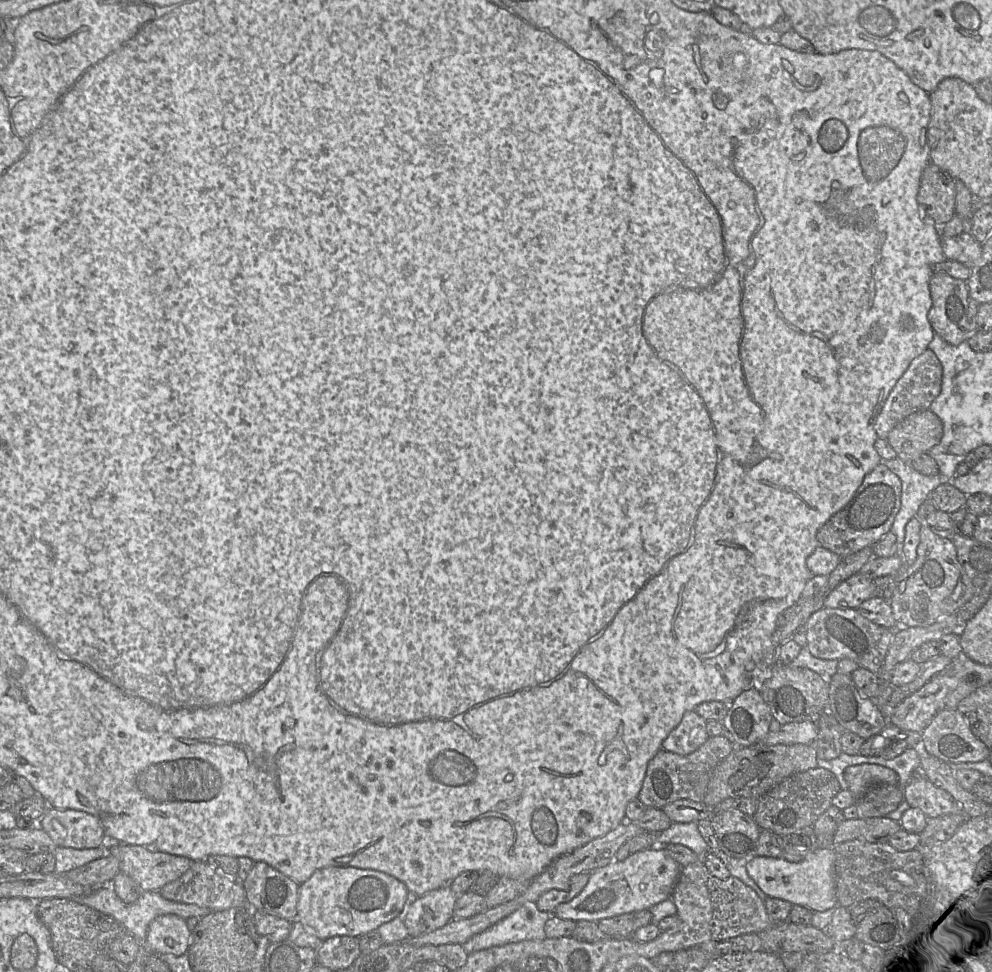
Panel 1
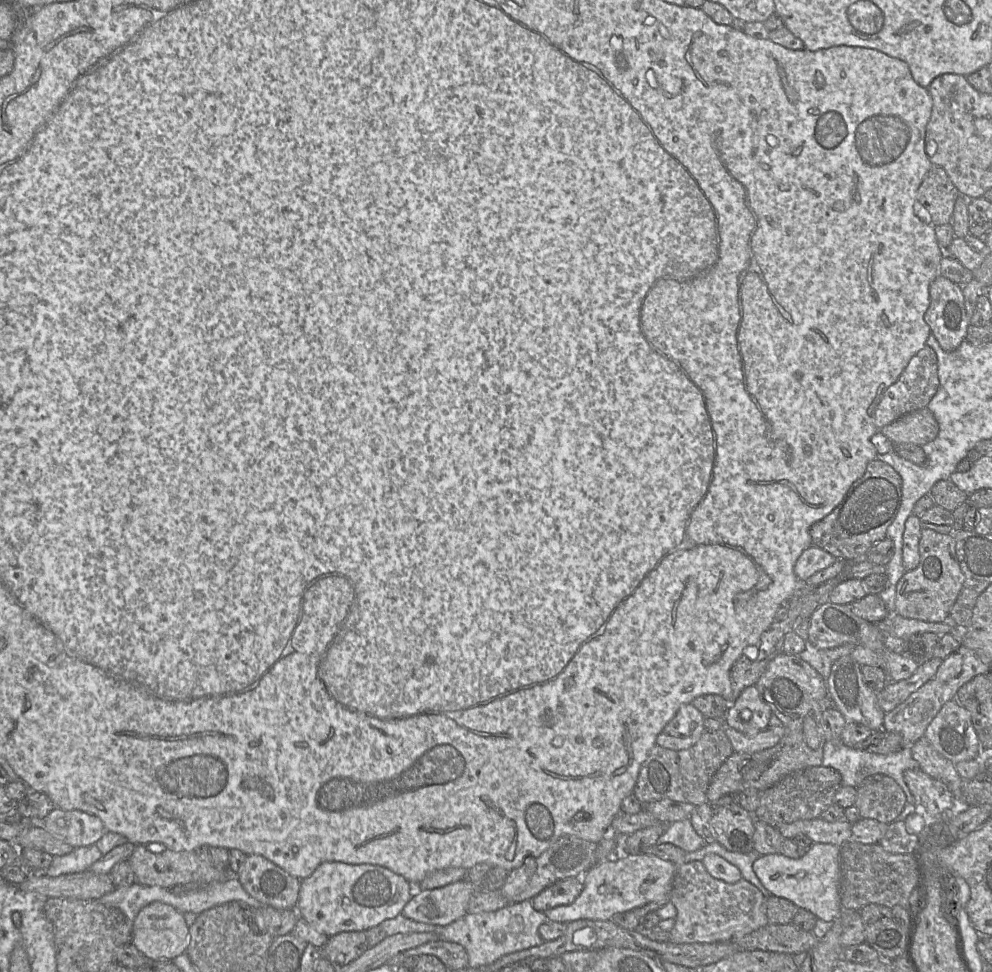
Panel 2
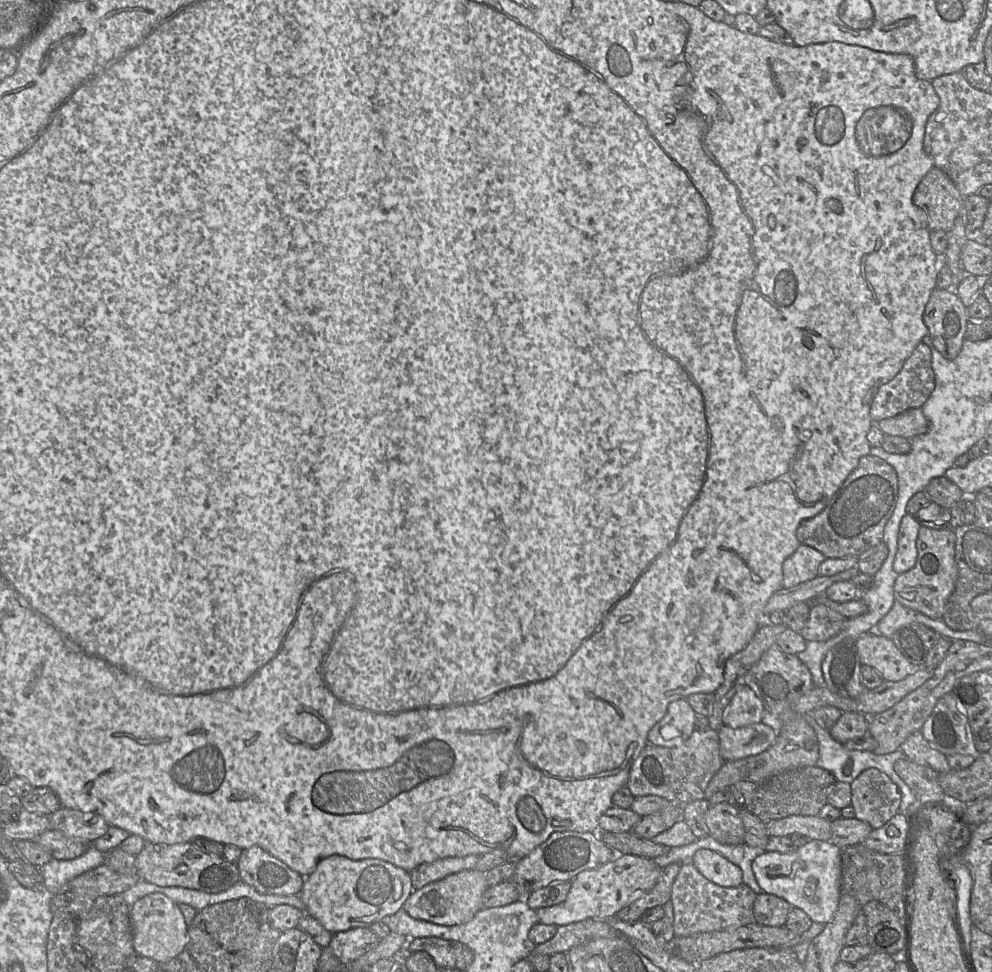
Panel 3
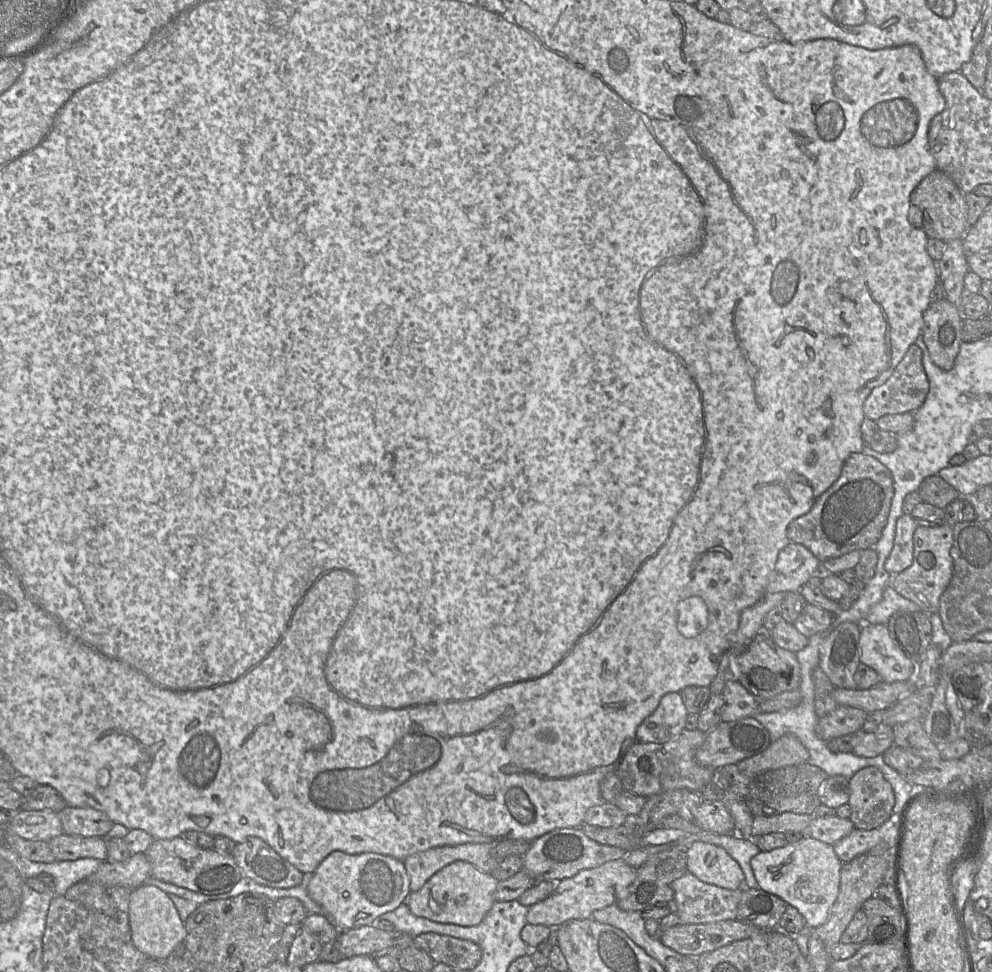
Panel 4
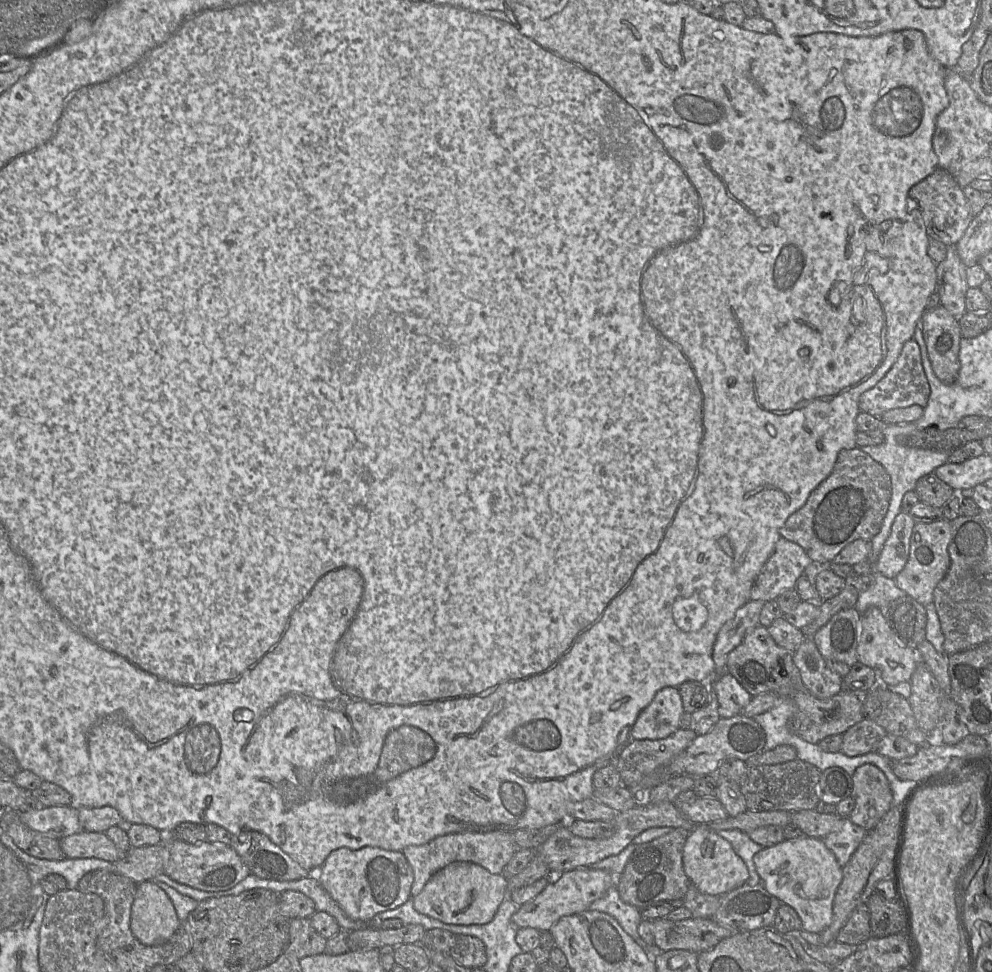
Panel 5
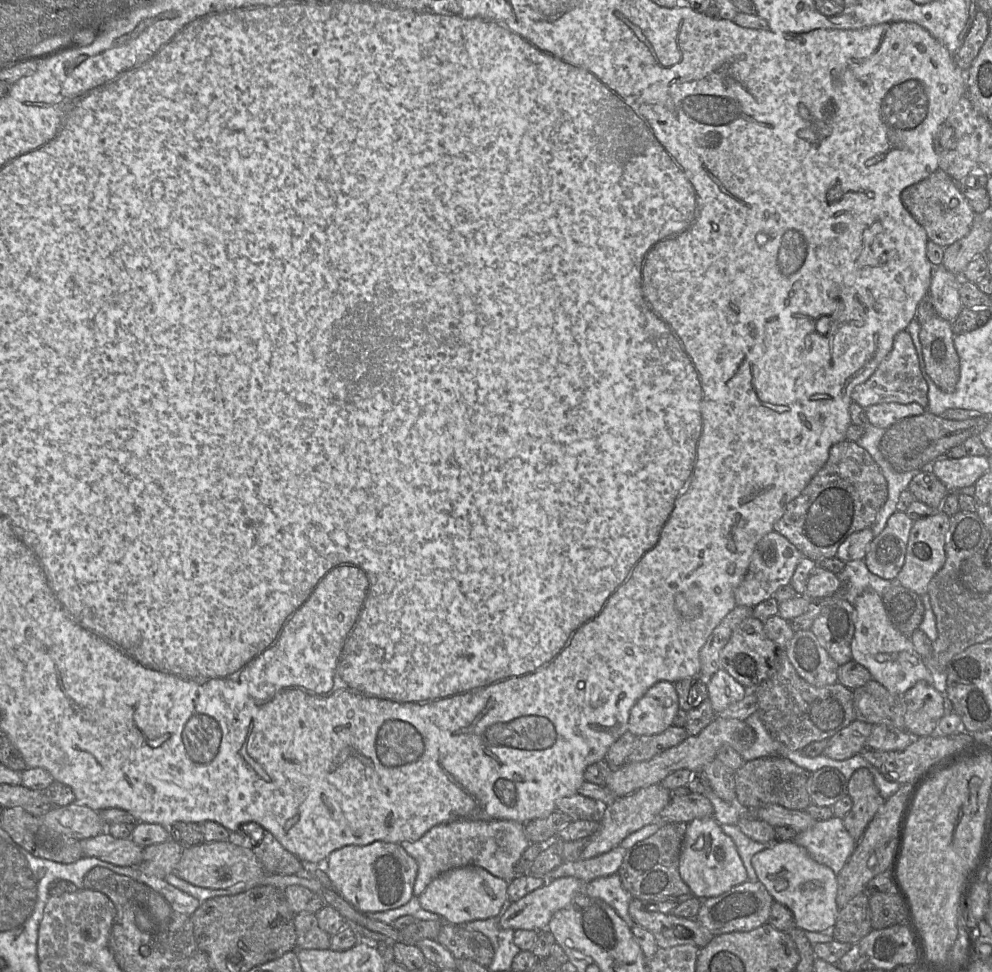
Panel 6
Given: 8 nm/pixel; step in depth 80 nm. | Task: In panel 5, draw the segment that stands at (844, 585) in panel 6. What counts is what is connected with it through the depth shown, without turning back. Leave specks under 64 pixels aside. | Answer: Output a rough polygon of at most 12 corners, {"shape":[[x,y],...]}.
{"shape":[[872,572],[858,597],[861,615],[870,607],[887,608],[907,595],[895,580]]}

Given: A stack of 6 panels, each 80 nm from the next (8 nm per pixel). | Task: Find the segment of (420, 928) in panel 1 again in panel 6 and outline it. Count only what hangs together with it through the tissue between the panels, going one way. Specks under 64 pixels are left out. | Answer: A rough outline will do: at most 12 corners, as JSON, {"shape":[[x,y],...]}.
{"shape":[[478,866],[450,869],[417,897],[444,922],[493,918],[509,883]]}

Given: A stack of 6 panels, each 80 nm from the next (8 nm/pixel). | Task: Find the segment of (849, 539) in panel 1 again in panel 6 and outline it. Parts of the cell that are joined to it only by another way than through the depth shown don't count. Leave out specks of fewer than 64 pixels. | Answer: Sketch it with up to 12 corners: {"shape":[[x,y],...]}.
{"shape":[[849,440],[774,531],[814,561],[872,528],[888,483]]}

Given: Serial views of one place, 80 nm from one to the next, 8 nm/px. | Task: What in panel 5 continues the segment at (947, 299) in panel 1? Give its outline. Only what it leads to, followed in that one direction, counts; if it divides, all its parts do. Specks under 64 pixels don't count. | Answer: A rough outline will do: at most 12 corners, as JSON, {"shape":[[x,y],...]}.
{"shape":[[940,305],[920,320],[933,371],[947,385],[960,368],[958,319]]}

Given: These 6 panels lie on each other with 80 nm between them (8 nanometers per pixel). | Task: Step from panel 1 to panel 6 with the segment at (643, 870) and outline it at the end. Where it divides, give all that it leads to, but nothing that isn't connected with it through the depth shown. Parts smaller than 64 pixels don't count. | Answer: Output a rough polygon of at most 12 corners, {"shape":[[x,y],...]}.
{"shape":[[571,876],[510,903],[499,924],[545,930],[585,884]]}

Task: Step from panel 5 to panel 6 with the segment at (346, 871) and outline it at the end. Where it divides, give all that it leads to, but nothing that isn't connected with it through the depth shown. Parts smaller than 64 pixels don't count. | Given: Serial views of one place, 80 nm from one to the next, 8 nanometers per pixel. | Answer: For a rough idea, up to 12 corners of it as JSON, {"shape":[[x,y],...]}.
{"shape":[[398,843],[348,845],[324,864],[361,913],[413,896],[417,862]]}

